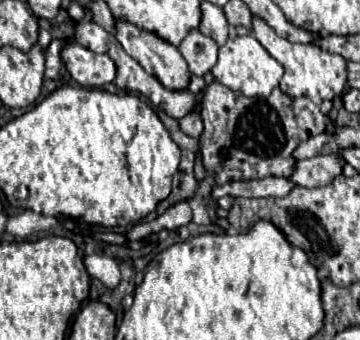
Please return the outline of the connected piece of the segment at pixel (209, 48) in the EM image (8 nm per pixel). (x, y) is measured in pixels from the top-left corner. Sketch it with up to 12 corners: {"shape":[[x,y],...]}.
{"shape":[[191,30],[179,44],[195,76],[215,66],[215,40]]}

